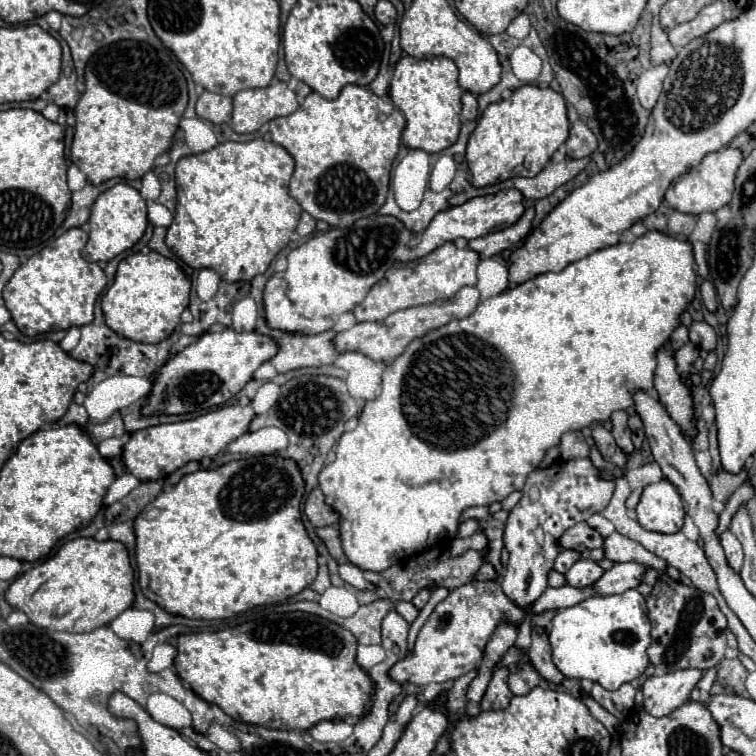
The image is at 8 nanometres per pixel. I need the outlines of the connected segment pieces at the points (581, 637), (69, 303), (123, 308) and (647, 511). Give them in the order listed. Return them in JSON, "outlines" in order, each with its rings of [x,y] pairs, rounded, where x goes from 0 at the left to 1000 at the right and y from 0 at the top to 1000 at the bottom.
{"outlines":[[[[832,779],[821,787],[787,787],[758,803],[739,806],[731,816],[726,832],[731,877],[753,898],[779,898],[813,914],[856,885],[858,835],[861,824],[856,819],[853,790],[843,779]]],[[[91,303],[67,324],[38,340],[38,345],[12,369],[4,382],[4,396],[17,427],[30,443],[44,446],[62,438],[89,438],[91,433],[107,433],[123,425],[123,406],[142,377],[142,366],[128,348],[115,348],[107,340],[115,316],[110,303]]],[[[205,332],[176,335],[157,348],[149,377],[134,396],[142,433],[155,443],[184,454],[210,454],[231,440],[242,409],[250,406],[253,372],[242,356]]],[[[882,634],[856,642],[840,676],[845,694],[856,702],[896,705],[906,692],[903,660]]]]}

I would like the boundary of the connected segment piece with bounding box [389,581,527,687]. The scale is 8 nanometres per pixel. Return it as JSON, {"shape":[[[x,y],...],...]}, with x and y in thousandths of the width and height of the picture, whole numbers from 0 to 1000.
{"shape":[[[623,769],[618,774],[610,774],[599,779],[594,790],[575,803],[575,808],[567,813],[565,824],[557,829],[552,840],[546,864],[528,874],[515,888],[515,893],[530,906],[544,903],[549,909],[604,898],[634,880],[642,851],[647,848],[660,821],[668,819],[673,824],[687,827],[694,819],[694,813],[697,808],[681,803],[668,790],[660,769]]]}

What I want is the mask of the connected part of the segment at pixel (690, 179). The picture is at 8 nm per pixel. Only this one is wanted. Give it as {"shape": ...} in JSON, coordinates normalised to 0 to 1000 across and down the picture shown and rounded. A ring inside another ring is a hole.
{"shape":[[[959,194],[954,200],[938,202],[930,208],[930,213],[911,224],[906,231],[896,234],[888,247],[880,255],[880,266],[901,279],[901,282],[914,282],[925,284],[930,279],[948,279],[951,274],[959,274],[967,266],[967,253],[972,253],[972,226],[983,216],[983,202],[980,197],[972,194]]]}

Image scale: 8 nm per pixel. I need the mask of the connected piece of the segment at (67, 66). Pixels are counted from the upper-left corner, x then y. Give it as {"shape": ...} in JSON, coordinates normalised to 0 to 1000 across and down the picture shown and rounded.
{"shape":[[[83,57],[83,86],[81,86],[81,102],[75,110],[65,115],[65,126],[81,144],[97,144],[104,134],[102,120],[102,99],[97,94],[97,78],[91,70],[91,62]]]}

